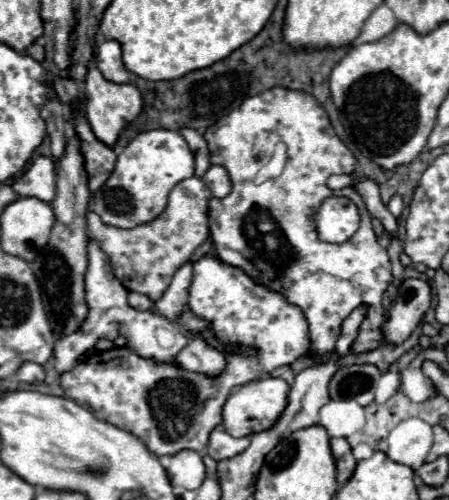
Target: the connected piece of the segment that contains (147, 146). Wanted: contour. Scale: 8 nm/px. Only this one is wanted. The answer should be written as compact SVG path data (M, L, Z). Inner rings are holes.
M144 131L134 137L118 155L112 175L92 197L92 211L96 211L106 225L132 229L156 219L164 211L168 193L174 189L174 185L192 175L194 157L188 149L188 143L178 131Z

